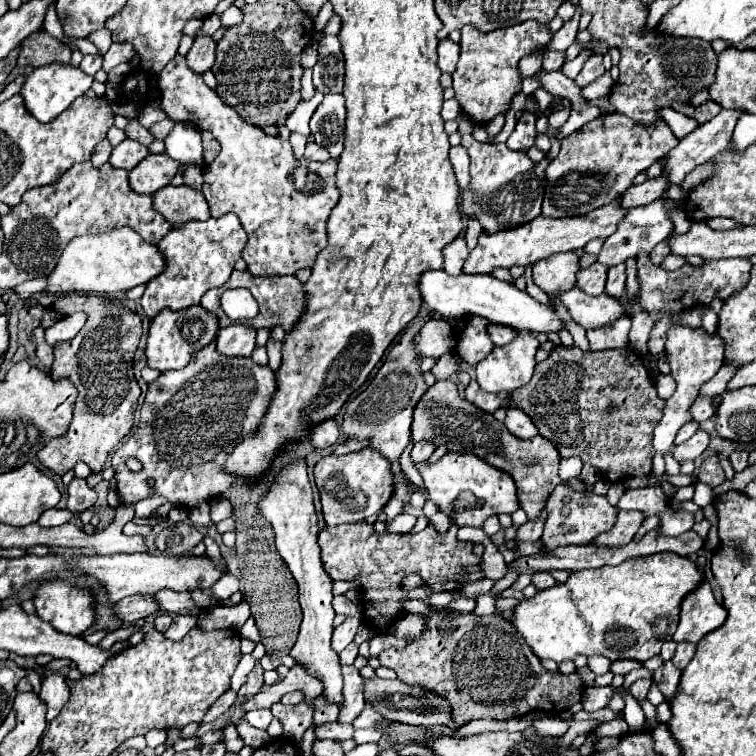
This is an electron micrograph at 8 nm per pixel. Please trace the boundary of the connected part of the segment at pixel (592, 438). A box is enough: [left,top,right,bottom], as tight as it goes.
[510,346,666,482]

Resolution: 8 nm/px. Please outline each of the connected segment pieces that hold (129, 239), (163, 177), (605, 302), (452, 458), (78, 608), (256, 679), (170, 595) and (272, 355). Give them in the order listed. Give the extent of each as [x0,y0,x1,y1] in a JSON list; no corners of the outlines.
[[48,226,166,294],[130,154,180,194],[560,288,628,330],[416,454,520,528],[34,580,94,636],[238,664,262,698],[154,588,200,614],[266,340,282,372]]

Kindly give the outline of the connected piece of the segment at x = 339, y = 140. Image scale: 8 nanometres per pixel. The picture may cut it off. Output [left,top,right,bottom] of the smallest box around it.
[310,94,346,158]

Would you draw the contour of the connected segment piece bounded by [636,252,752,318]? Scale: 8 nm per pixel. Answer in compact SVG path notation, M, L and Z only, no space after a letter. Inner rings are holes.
M640 254L638 258L638 278L640 278L640 304L644 310L650 312L652 318L662 318L668 312L678 314L680 310L692 308L696 304L710 304L714 296L720 296L726 300L730 292L740 290L750 276L750 260L744 258L732 258L732 260L704 260L702 268L680 268L676 272L668 272L660 266L654 266L648 258L648 254ZM688 292L688 302L682 300L684 294Z

